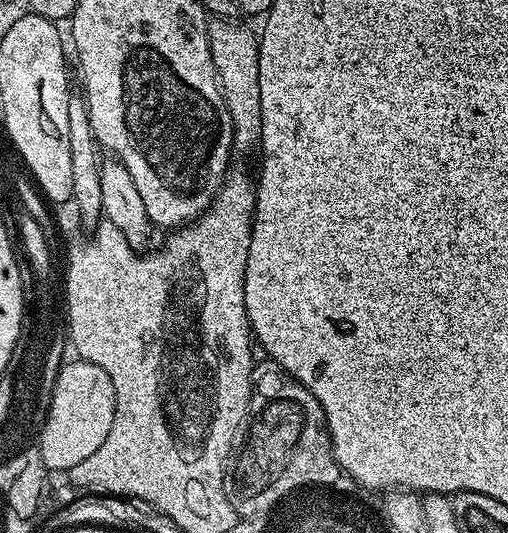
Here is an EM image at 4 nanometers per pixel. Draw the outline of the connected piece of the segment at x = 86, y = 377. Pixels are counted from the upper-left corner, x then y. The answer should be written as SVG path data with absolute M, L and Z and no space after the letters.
M79 357L73 360L73 363L65 362L57 373L52 395L49 397L48 411L38 432L38 440L40 439L38 459L49 472L52 470L66 473L71 467L78 465L78 461L86 461L86 457L90 457L90 453L95 453L102 446L102 441L106 441L106 436L110 434L110 425L114 425L116 394L110 377L106 377L106 369Z

